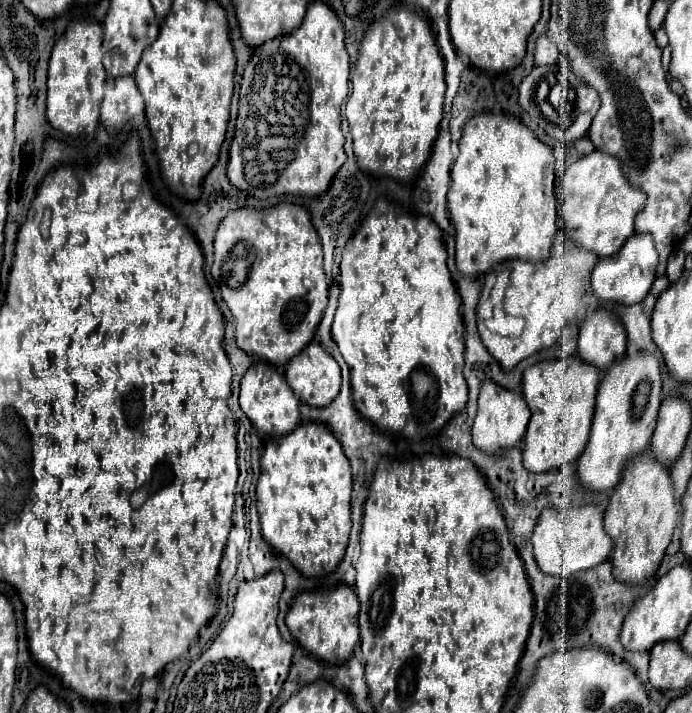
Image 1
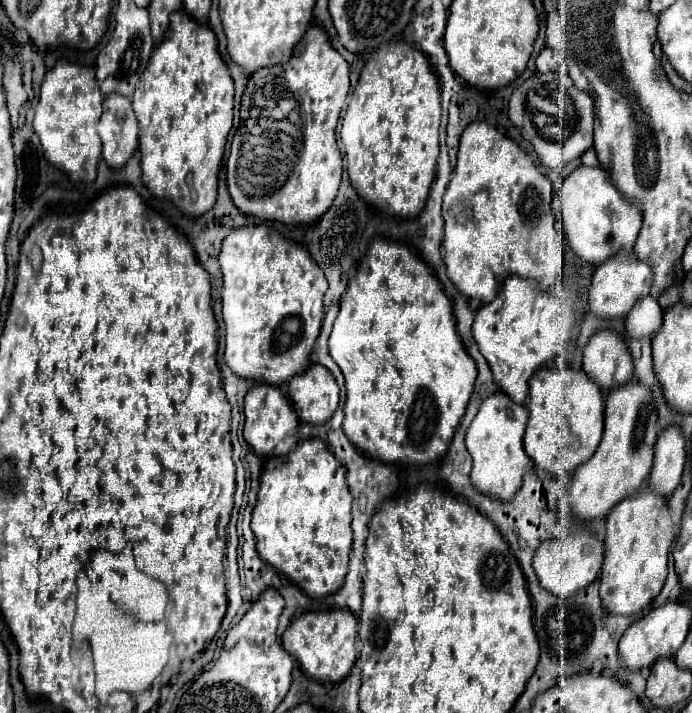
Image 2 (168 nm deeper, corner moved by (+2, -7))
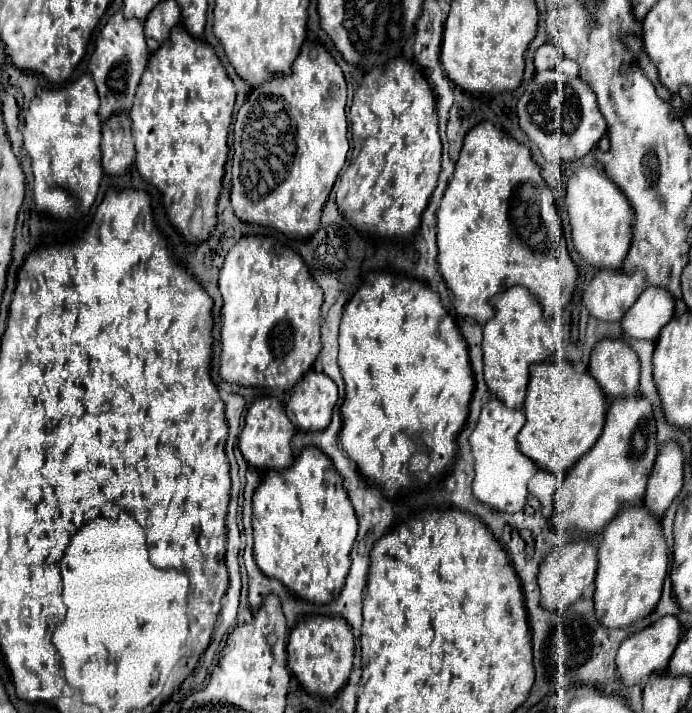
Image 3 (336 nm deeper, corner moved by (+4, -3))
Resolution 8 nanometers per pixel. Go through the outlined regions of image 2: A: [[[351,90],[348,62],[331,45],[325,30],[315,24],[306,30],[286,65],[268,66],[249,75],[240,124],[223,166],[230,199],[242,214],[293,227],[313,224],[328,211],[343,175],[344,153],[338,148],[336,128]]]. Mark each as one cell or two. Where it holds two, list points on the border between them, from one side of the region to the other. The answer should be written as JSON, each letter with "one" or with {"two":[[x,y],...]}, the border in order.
{"A":"one"}

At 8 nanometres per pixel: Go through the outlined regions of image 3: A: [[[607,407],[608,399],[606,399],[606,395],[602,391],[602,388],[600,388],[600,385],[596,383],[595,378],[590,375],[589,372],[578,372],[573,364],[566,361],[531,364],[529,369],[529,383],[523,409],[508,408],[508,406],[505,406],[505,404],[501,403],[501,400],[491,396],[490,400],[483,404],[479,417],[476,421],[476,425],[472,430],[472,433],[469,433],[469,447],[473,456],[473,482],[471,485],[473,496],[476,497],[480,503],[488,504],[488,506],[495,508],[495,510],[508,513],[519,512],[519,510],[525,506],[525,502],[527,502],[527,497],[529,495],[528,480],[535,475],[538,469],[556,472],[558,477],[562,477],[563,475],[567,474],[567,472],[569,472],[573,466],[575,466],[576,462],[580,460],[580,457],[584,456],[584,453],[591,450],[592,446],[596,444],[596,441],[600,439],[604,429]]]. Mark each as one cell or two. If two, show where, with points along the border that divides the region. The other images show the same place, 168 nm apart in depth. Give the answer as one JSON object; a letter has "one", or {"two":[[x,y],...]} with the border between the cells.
{"A":{"two":[[523,409],[525,422],[516,435],[516,441],[519,449],[539,468]]}}

